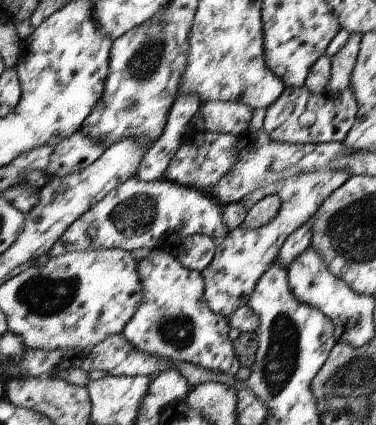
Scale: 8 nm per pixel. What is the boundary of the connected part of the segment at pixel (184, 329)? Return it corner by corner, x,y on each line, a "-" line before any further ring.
153,249
151,253
139,261
138,272
143,286
143,300
131,321
121,332
128,344
145,353
155,355
170,361
190,362
200,368
212,372
224,372
235,376
241,364
236,356
233,341
229,337
228,321
225,316
216,314
204,298
204,279
201,273
182,266
170,250

